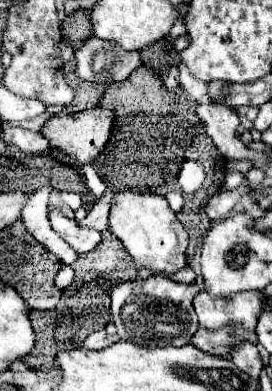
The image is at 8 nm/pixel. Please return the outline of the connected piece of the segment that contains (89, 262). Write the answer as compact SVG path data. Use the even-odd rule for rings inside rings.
M103 233L99 247L87 255L81 255L71 267L75 271L75 281L69 289L63 291L57 307L53 311L31 311L31 323L37 335L37 343L33 351L23 357L23 361L39 371L49 371L59 351L81 347L83 339L89 333L103 329L109 323L111 289L117 283L137 279L137 267L133 259L113 233Z

